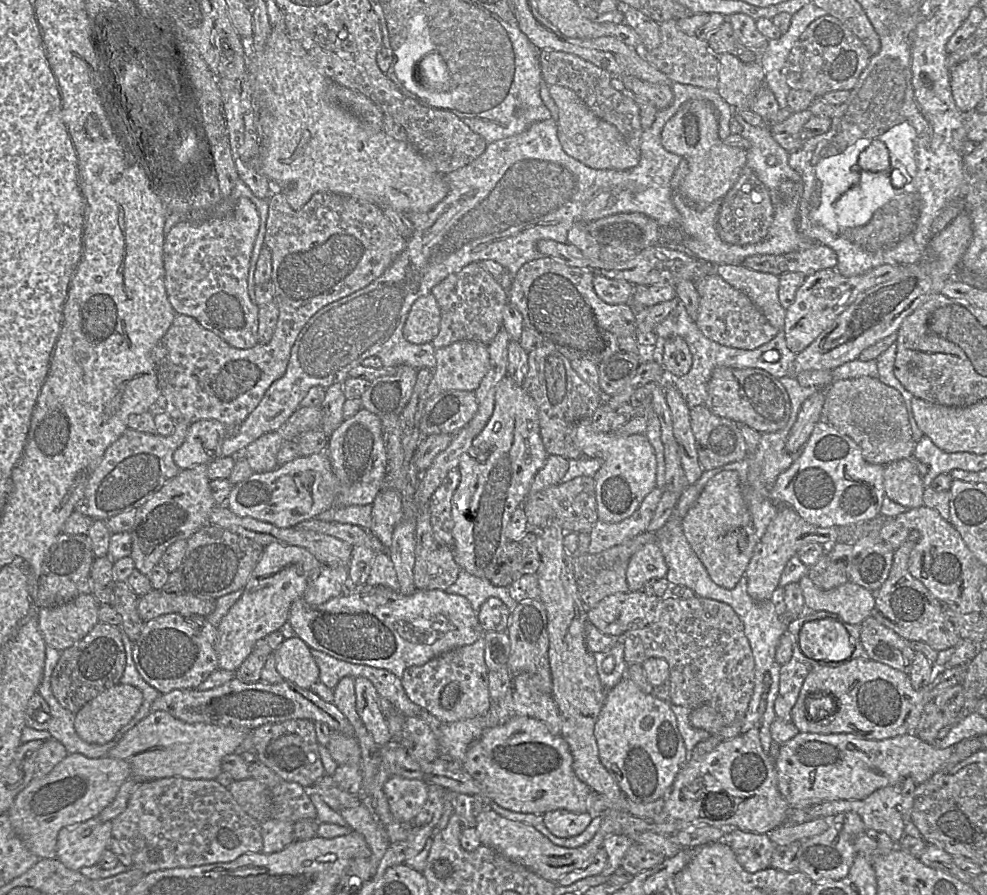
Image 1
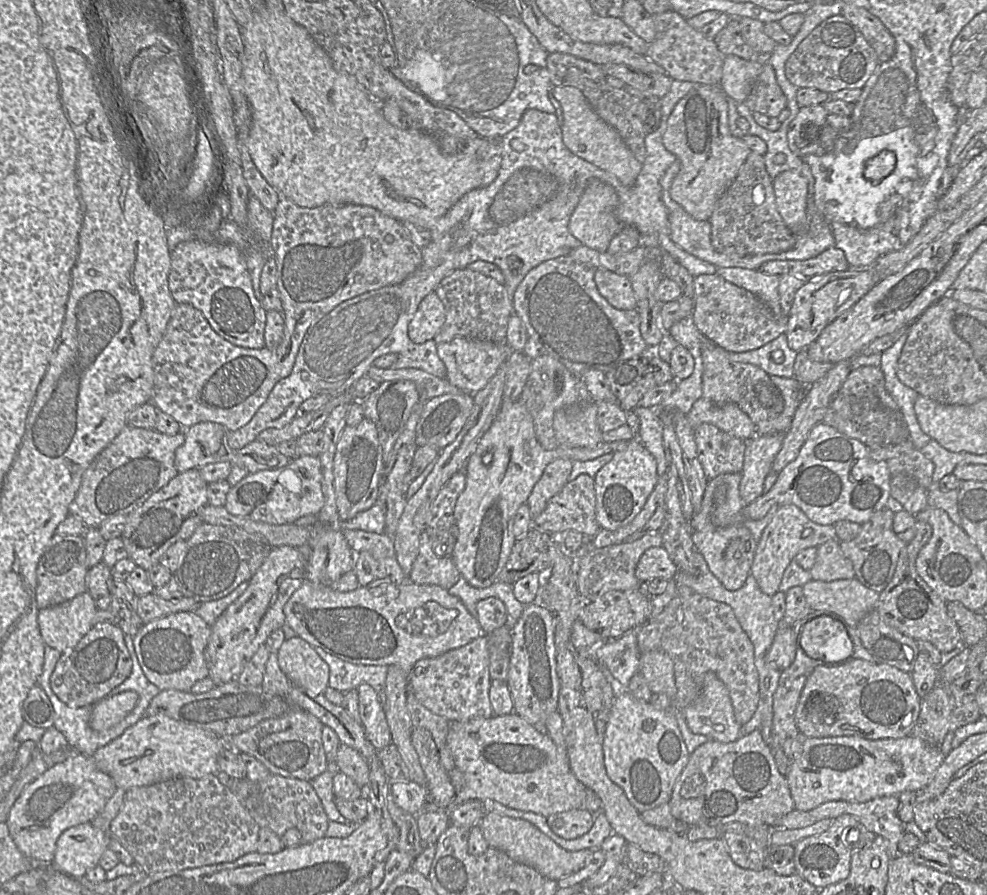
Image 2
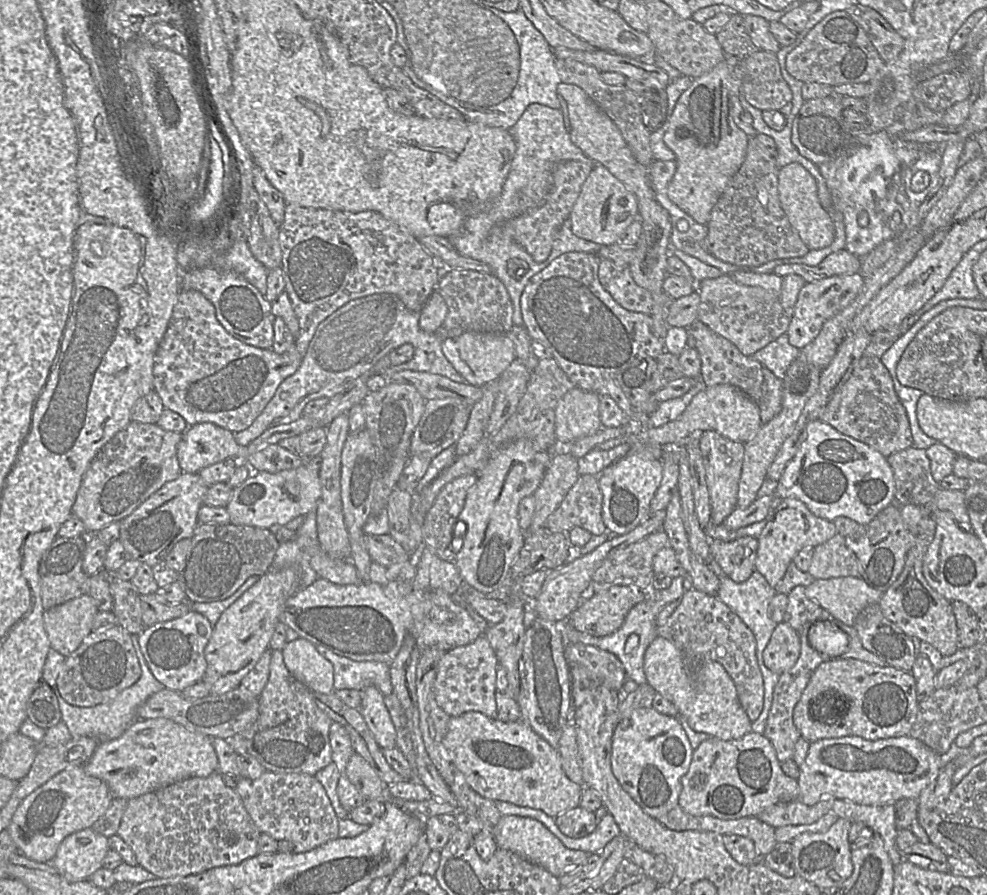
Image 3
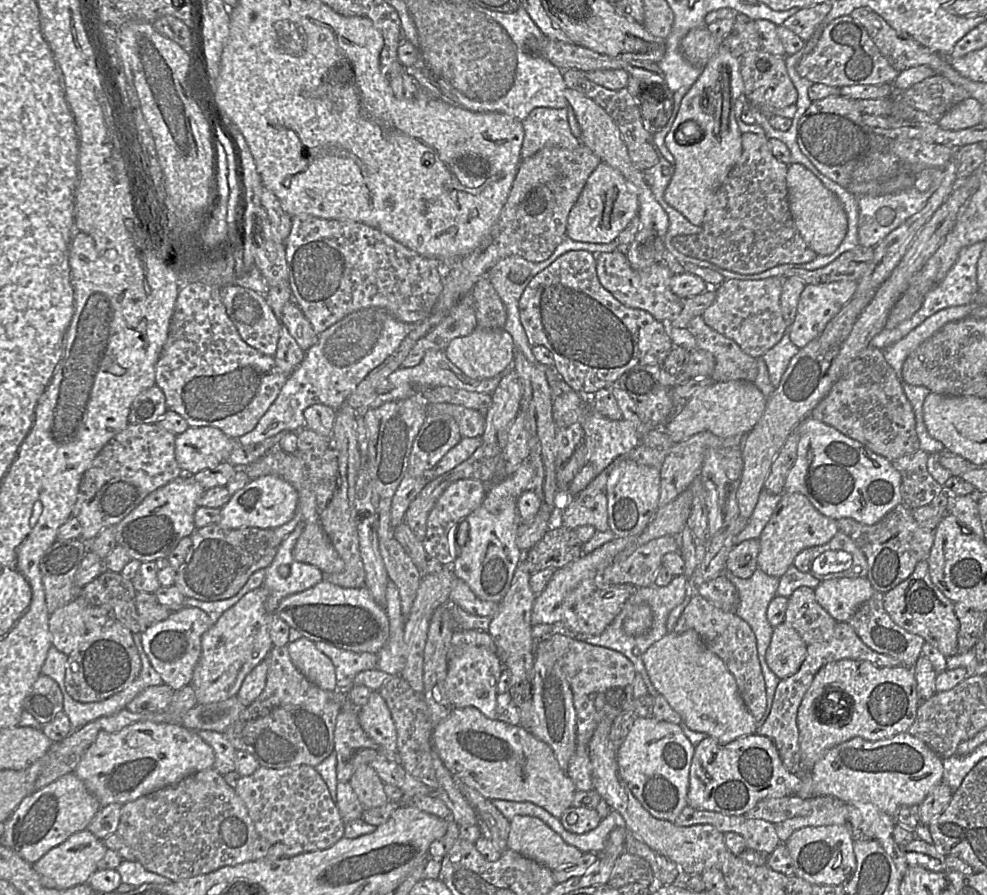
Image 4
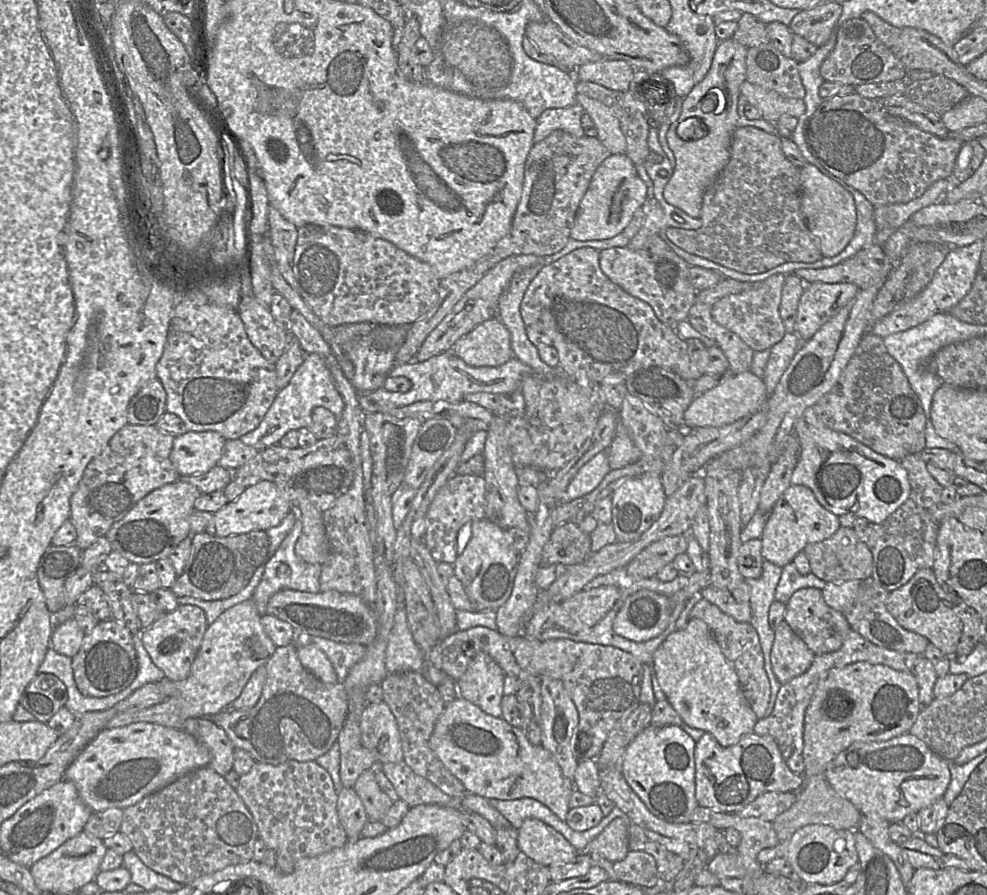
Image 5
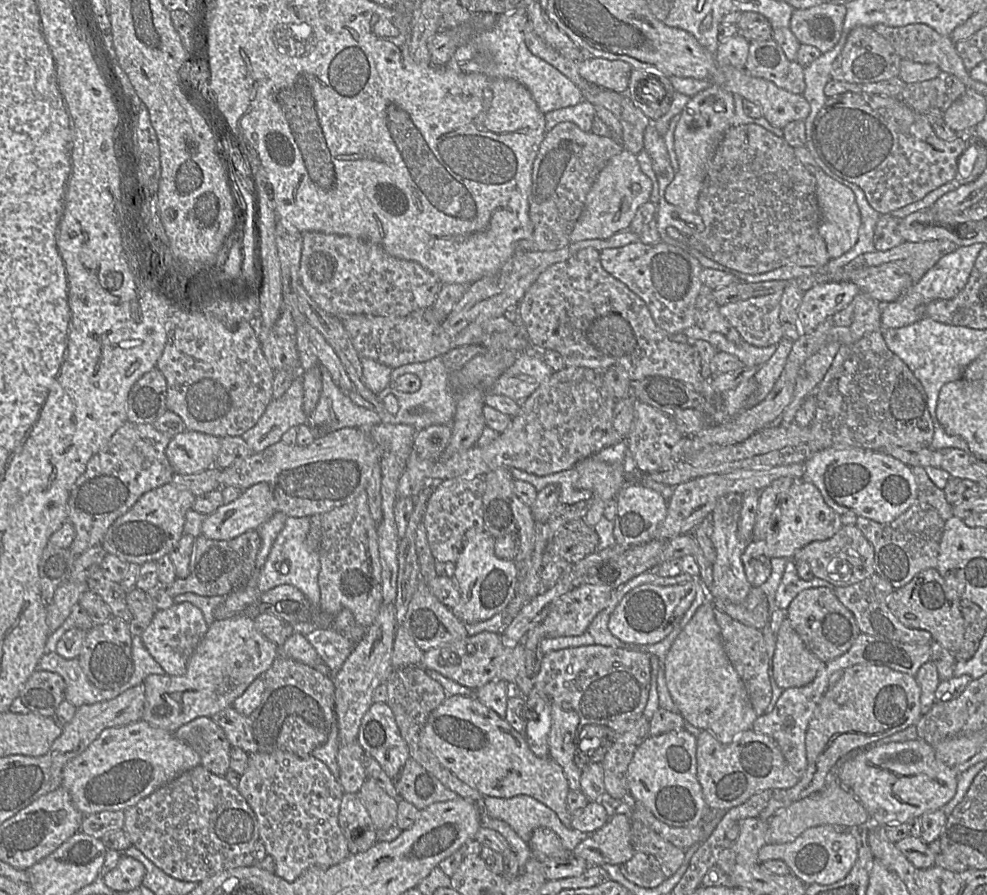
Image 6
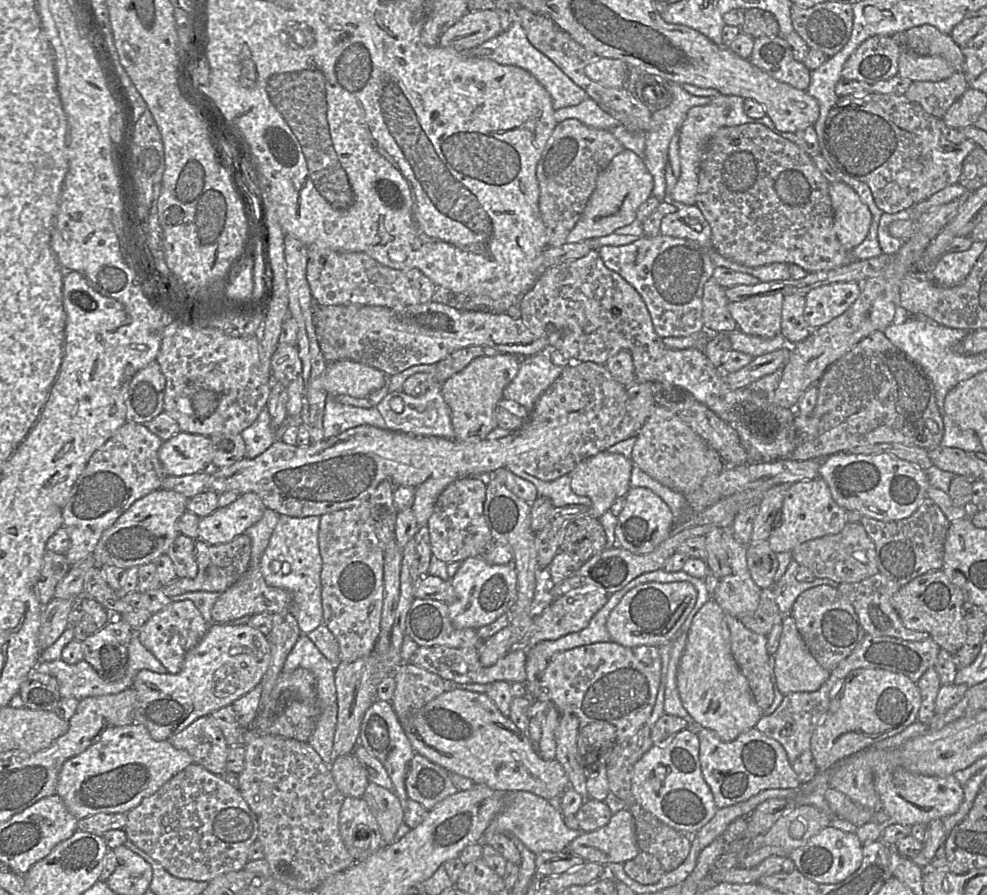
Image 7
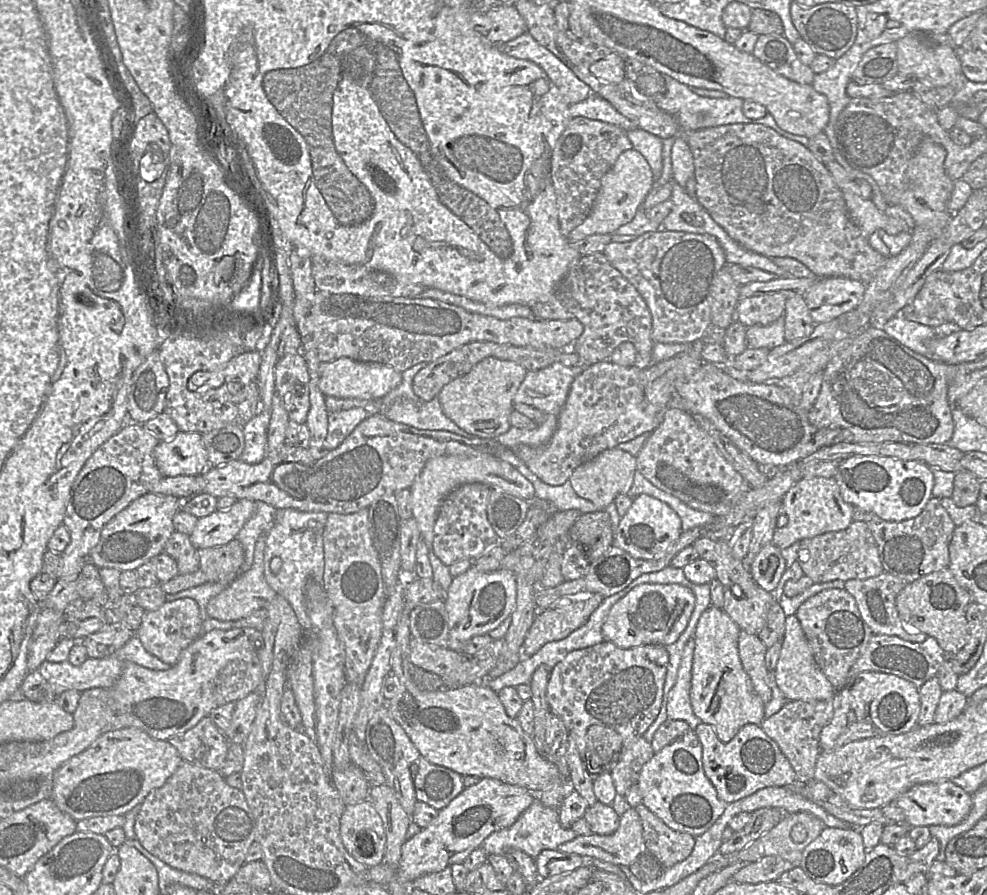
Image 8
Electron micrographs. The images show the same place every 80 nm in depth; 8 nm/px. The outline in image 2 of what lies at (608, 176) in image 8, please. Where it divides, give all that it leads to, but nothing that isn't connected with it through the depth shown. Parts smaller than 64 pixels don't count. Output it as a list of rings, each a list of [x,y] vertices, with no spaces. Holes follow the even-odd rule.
[[[591,179],[570,217],[568,224],[569,232],[583,246],[605,252],[613,237],[625,226],[615,216],[618,200],[616,190],[611,185],[598,179]]]

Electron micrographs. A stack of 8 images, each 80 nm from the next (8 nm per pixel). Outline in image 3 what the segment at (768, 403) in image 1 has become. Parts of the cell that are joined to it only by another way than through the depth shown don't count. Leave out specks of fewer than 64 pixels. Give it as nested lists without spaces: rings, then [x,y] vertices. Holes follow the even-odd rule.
[[[699,320],[693,322],[687,330],[690,335],[690,346],[697,350],[701,358],[700,381],[703,387],[719,384],[731,385],[749,396],[758,405],[764,401],[764,376],[761,363],[743,355],[733,343],[711,331]]]

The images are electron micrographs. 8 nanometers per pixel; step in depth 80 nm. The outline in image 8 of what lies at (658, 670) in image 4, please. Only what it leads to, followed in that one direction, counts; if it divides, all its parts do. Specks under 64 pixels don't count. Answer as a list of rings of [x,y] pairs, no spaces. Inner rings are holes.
[[[710,605],[701,614],[695,634],[690,701],[695,715],[714,727],[719,740],[728,743],[746,724],[760,725],[765,705],[753,689],[738,651],[740,628],[723,609]]]

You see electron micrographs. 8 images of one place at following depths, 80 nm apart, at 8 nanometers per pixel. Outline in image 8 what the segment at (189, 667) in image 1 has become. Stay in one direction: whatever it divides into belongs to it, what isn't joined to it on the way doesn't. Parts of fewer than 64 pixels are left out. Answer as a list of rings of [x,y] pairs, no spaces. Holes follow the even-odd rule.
[[[190,598],[165,602],[154,611],[145,612],[135,635],[147,652],[162,662],[175,665],[183,650],[202,634],[202,618],[197,603]]]

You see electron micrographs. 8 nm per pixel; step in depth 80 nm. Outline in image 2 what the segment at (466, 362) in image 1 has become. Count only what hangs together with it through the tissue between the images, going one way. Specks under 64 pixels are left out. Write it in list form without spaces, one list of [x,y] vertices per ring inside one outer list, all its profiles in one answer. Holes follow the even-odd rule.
[[[464,337],[437,345],[437,354],[446,366],[446,379],[465,393],[475,394],[496,374],[500,365],[508,360],[510,348],[505,343],[493,343]]]

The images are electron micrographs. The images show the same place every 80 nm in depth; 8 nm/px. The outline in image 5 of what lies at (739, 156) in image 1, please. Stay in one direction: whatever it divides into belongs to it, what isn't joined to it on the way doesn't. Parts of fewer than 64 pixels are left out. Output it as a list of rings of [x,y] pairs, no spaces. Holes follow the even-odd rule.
[[[734,39],[720,41],[708,73],[683,99],[681,114],[667,133],[676,166],[664,188],[664,198],[692,218],[700,218],[705,191],[730,159],[732,135],[737,128],[740,86],[746,80],[746,55],[747,48]]]

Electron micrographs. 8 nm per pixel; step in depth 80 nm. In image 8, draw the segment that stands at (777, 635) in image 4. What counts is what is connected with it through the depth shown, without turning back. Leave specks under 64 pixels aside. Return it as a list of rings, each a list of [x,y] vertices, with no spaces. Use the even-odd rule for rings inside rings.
[[[795,615],[786,617],[785,635],[782,639],[775,678],[787,701],[818,702],[832,700],[836,693],[836,689],[817,665],[800,621]]]

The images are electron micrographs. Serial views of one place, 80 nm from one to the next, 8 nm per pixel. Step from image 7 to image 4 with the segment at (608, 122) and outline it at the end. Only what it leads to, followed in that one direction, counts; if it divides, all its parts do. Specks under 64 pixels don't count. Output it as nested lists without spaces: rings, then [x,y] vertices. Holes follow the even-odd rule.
[[[536,107],[522,121],[522,126],[522,160],[546,146],[575,149],[581,144],[571,133],[566,108]]]

